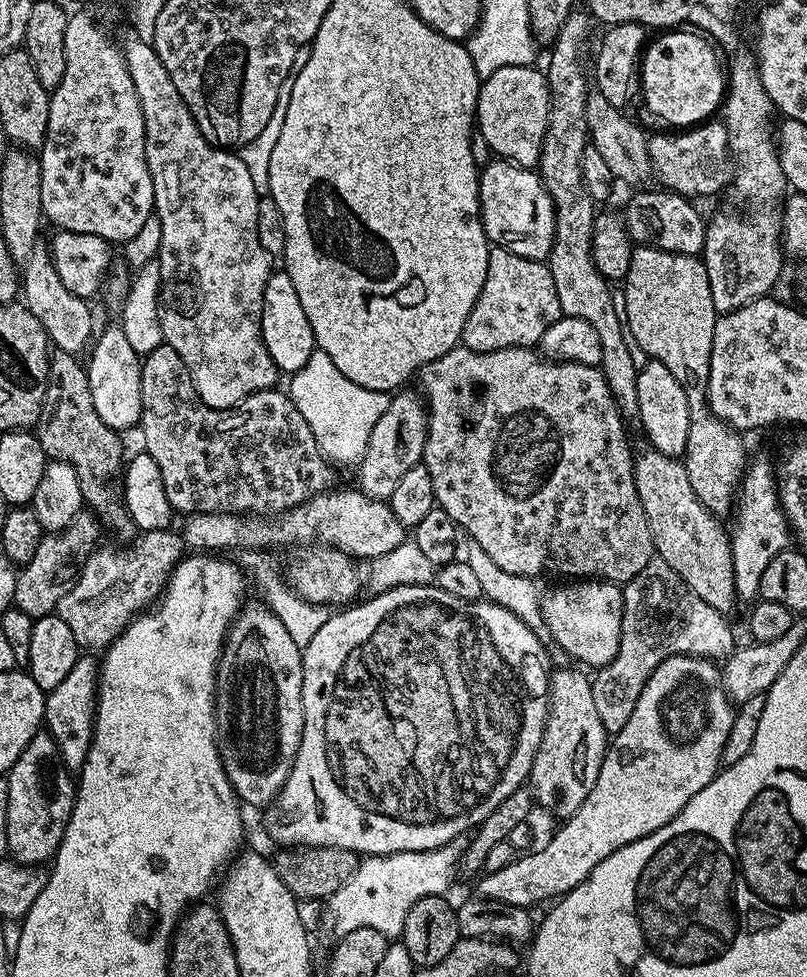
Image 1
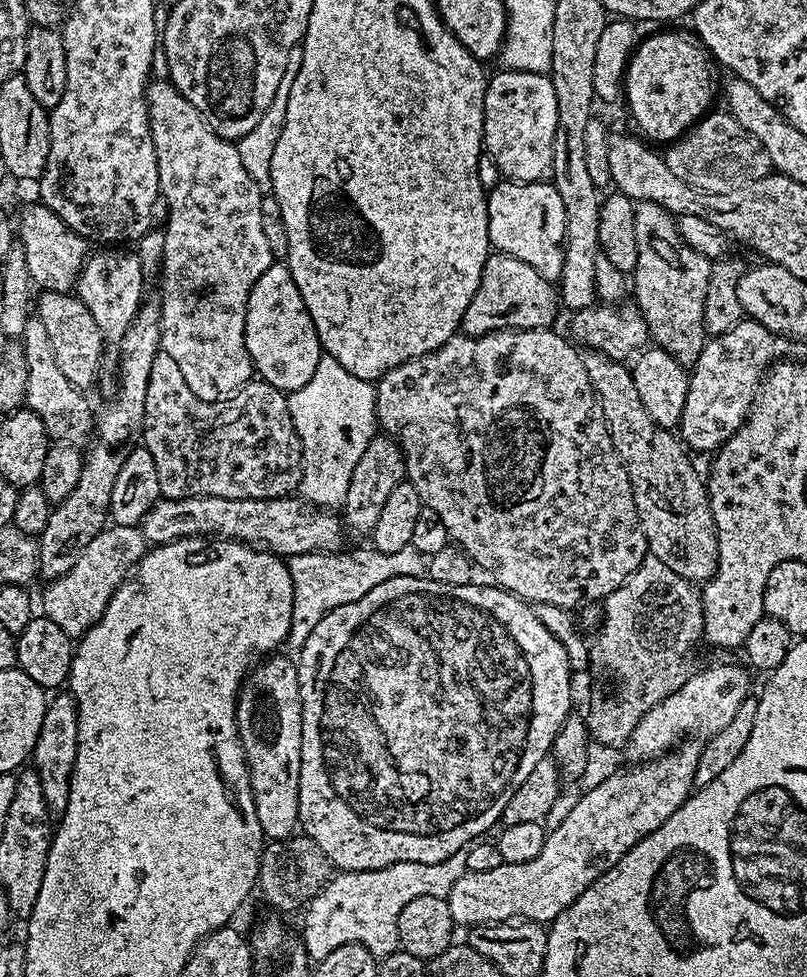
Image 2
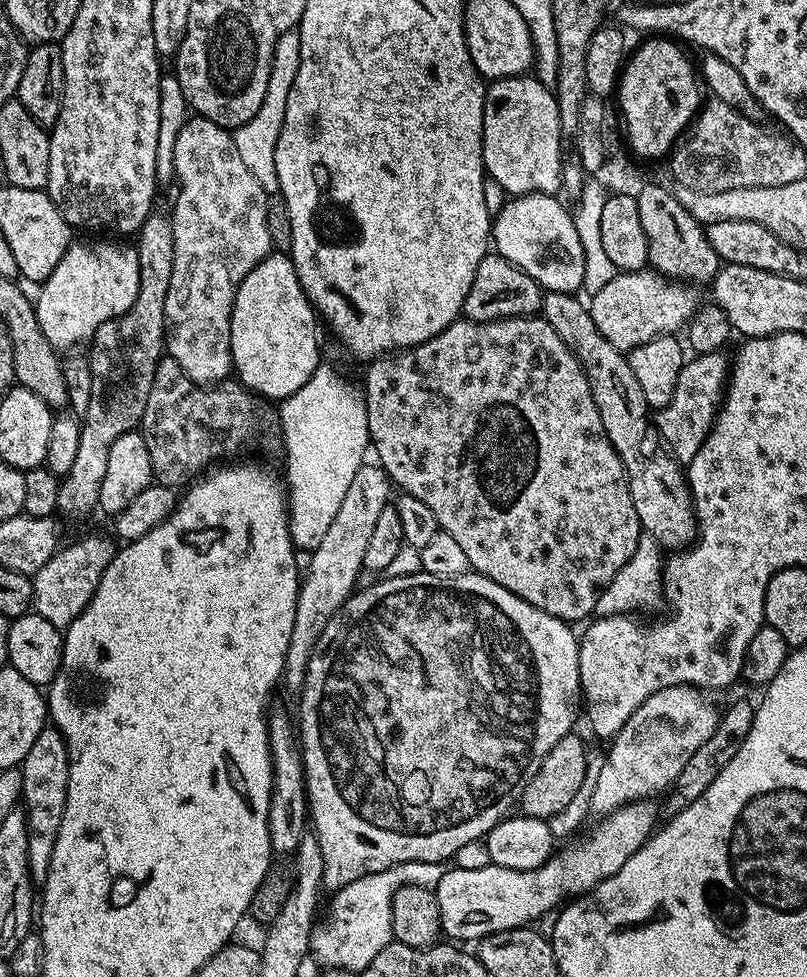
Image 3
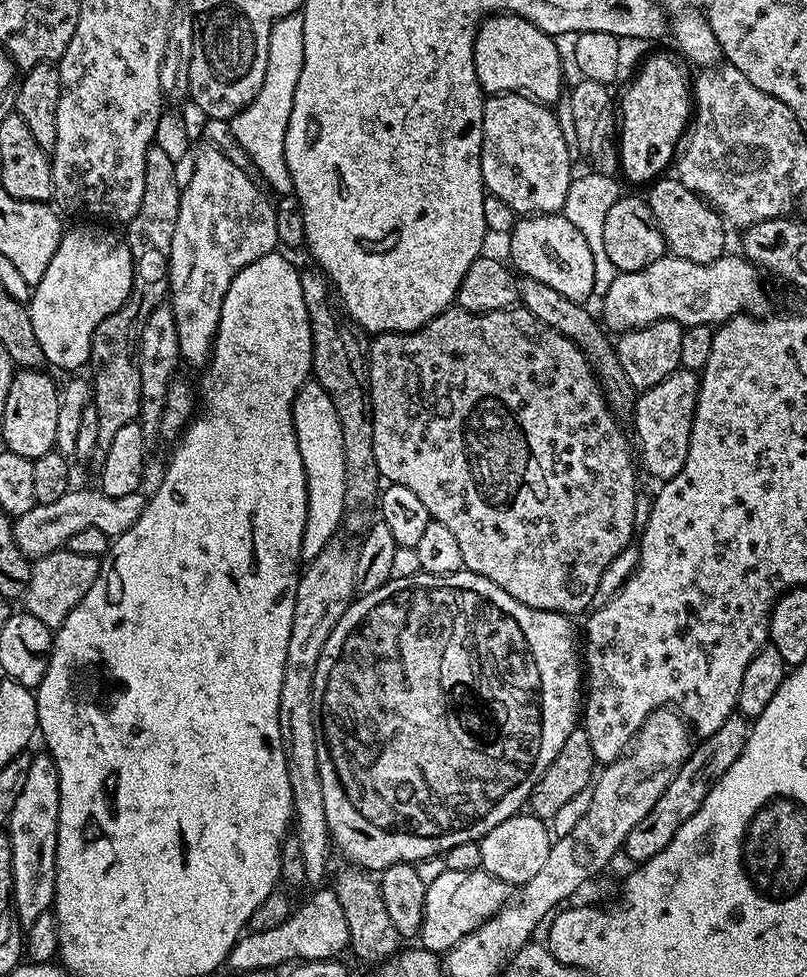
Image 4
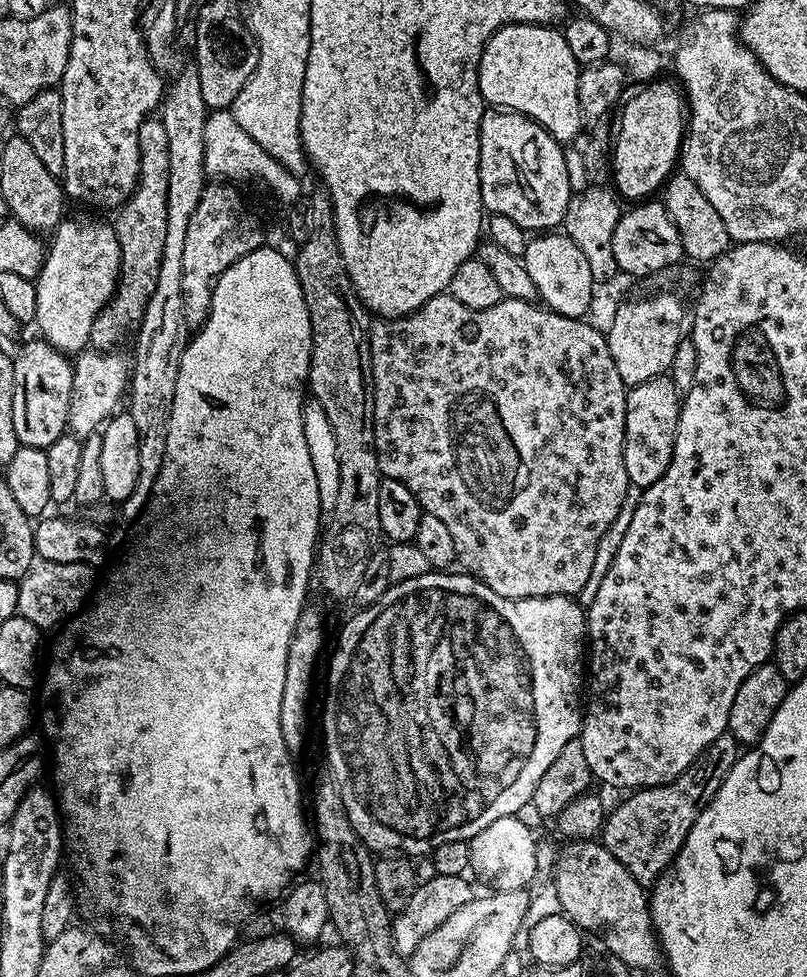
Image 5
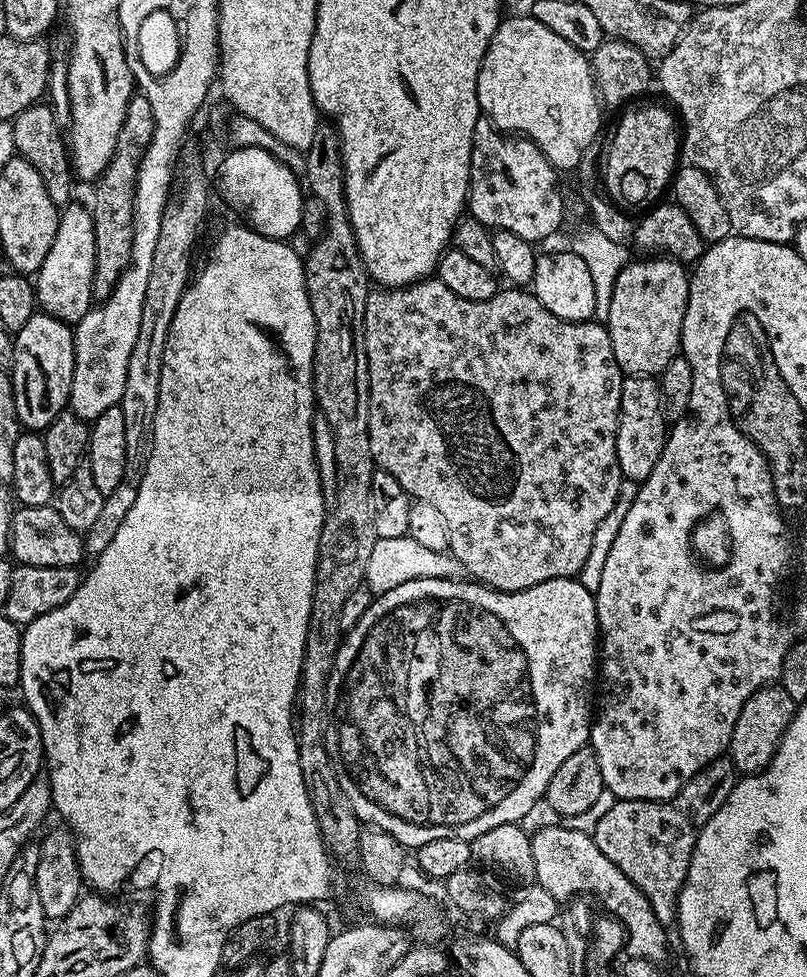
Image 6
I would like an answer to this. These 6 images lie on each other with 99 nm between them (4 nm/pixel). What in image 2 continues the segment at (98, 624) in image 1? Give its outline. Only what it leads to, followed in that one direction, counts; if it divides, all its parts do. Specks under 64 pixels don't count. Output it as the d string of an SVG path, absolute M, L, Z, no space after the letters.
M112 524L105 527L104 531L99 532L87 546L80 551L76 557L74 566L66 574L62 574L62 578L51 581L47 585L48 588L44 592L44 608L43 615L50 618L50 622L62 626L62 630L66 630L66 634L73 638L83 636L84 631L90 625L99 620L100 615L106 610L106 606L110 602L110 598L116 593L117 588L129 579L130 573L143 559L146 553L146 541L143 531L139 527L131 528L130 526L122 526L121 524Z

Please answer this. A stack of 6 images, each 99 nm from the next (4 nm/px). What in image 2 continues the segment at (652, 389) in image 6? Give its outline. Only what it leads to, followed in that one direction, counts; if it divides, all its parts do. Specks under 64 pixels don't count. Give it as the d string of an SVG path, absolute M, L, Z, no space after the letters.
M751 318L740 320L738 326L726 330L726 334L705 339L698 362L690 368L686 406L682 406L678 425L679 439L693 453L715 453L744 425L756 393L760 391L762 373L781 355L784 344L776 333Z

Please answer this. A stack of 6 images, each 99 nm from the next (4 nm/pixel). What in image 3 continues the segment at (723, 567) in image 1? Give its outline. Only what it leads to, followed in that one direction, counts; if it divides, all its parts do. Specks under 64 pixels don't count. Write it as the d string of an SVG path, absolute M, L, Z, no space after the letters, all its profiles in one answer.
M544 292L539 315L547 324L554 326L554 334L566 342L582 366L590 394L602 418L602 426L624 463L630 498L634 502L634 510L638 510L641 529L651 535L661 549L683 550L698 535L696 509L692 506L685 469L679 460L665 451L659 439L648 440L650 409L646 398L642 398L642 386L638 386L638 378L634 378L634 370L630 370L627 355L602 338L602 330L598 330L594 322L591 307L585 301L583 304L580 298L571 292Z

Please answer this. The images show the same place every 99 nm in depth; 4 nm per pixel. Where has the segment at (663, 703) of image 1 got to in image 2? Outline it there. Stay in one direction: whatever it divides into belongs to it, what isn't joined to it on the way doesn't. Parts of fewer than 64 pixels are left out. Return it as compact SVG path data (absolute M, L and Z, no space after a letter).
M681 743L654 760L639 766L621 767L612 776L593 783L596 785L561 818L560 825L547 833L545 844L536 858L528 862L502 863L494 866L494 870L466 871L464 876L458 878L447 897L454 924L464 924L463 927L469 929L477 924L499 924L517 918L535 920L537 924L543 925L556 920L558 914L574 903L595 880L602 878L606 870L614 867L634 845L642 842L642 838L658 830L658 826L662 826L662 822L666 822L674 810L688 801L694 791L694 774L700 757L700 748L692 744L695 743Z

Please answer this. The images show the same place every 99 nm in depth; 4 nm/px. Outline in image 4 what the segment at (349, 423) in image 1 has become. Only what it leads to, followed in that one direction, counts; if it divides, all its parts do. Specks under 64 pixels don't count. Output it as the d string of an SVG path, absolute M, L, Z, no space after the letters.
M309 382L296 392L292 403L292 421L298 442L298 454L302 454L302 466L306 470L306 490L308 491L308 517L302 534L300 547L301 561L318 558L328 544L337 539L336 531L344 520L346 509L346 458L342 454L342 426L330 394L322 386Z

